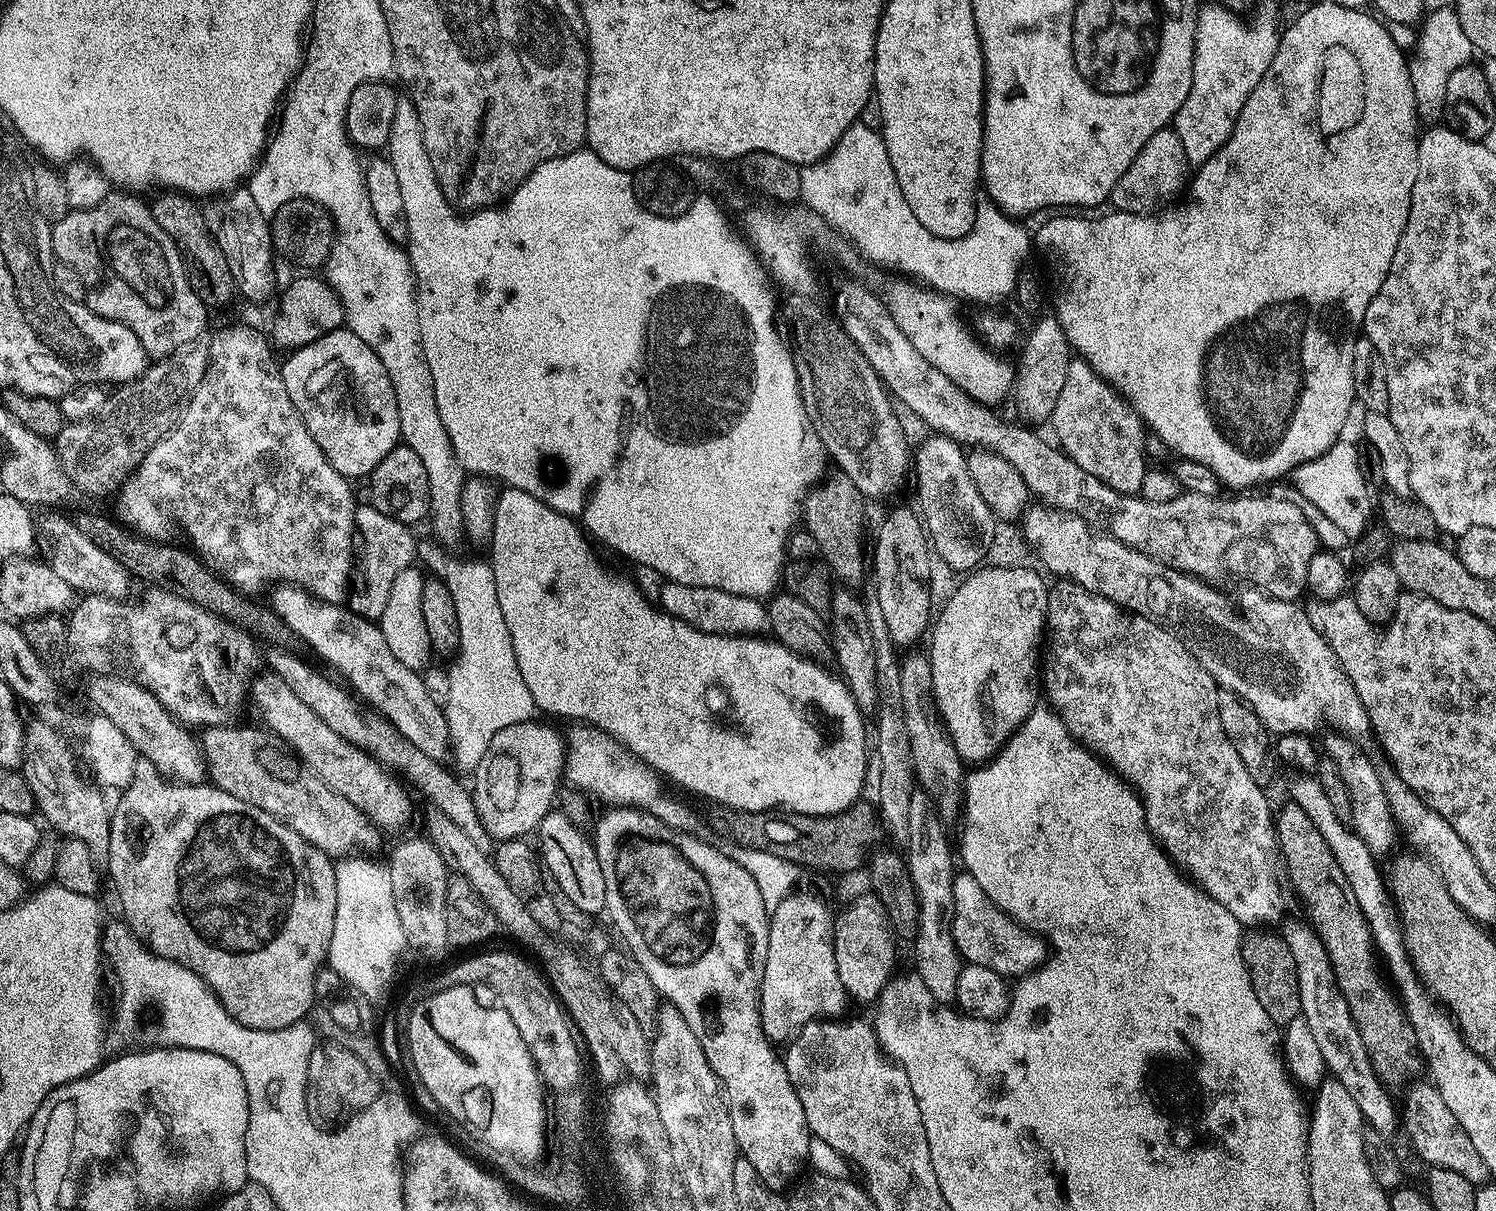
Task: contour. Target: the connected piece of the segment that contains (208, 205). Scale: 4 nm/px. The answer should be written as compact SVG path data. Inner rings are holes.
M237 186L227 194L208 198L202 204L206 226L216 239L218 250L226 258L226 266L230 266L232 282L237 293L240 292L248 300L264 300L272 292L272 229L269 217L265 216L246 186Z

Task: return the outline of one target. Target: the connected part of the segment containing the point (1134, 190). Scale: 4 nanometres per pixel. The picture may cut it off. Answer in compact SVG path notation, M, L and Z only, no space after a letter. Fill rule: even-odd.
M1171 127L1163 128L1154 134L1154 138L1150 138L1150 142L1146 142L1146 146L1142 146L1142 150L1138 150L1138 158L1130 162L1130 170L1118 178L1118 186L1114 186L1110 204L1118 212L1151 216L1167 209L1185 191L1189 180L1190 165L1186 150L1182 150L1182 138L1178 138Z

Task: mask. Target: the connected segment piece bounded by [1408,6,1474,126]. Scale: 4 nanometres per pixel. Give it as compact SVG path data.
M1455 7L1438 8L1423 19L1424 30L1415 41L1416 57L1411 57L1408 73L1410 82L1414 86L1416 99L1416 114L1425 125L1432 126L1444 120L1444 107L1446 106L1446 82L1450 74L1458 70L1458 66L1469 63L1473 59L1474 49L1470 38L1466 38L1462 31L1462 22L1458 22Z

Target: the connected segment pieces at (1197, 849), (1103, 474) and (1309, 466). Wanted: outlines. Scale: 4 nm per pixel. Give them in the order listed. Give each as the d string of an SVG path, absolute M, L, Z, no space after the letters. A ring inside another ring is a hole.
M1057 579L1048 590L1048 611L1046 613L1046 655L1042 660L1042 692L1046 697L1047 703L1050 705L1053 712L1058 713L1064 720L1065 726L1069 732L1079 743L1083 744L1089 751L1095 752L1097 756L1103 758L1119 775L1123 776L1136 790L1141 800L1144 802L1144 817L1148 823L1148 831L1155 838L1157 844L1164 849L1168 854L1169 860L1173 864L1179 866L1199 887L1203 888L1206 895L1212 900L1217 900L1222 906L1226 906L1226 910L1230 910L1230 914L1234 914L1234 918L1242 926L1248 924L1272 924L1284 912L1284 895L1289 894L1290 888L1286 883L1286 869L1283 859L1280 855L1279 847L1276 843L1276 825L1274 823L1274 808L1268 805L1268 800L1265 789L1258 786L1258 782L1254 782L1254 778L1250 778L1249 772L1246 771L1246 766L1242 766L1242 758L1238 758L1238 750L1234 750L1234 746L1230 746L1230 738L1226 738L1226 730L1222 730L1222 718L1218 718L1218 694L1221 689L1218 687L1216 680L1211 676L1206 669L1197 662L1194 654L1188 652L1188 648L1181 640L1177 640L1167 628L1161 628L1152 620L1147 620L1145 616L1133 616L1131 612L1125 612L1123 608L1118 607L1114 602L1110 602L1106 598L1102 598L1098 594L1088 592L1084 588L1072 583L1071 580Z
M1073 358L1070 370L1066 370L1066 383L1062 385L1062 394L1058 394L1050 427L1056 431L1055 443L1071 460L1078 462L1078 466L1082 466L1086 474L1094 474L1098 482L1106 482L1106 486L1119 492L1139 493L1143 476L1150 469L1150 452L1147 447L1144 449L1146 425L1132 404L1083 358Z
M1347 438L1337 440L1334 446L1330 446L1330 450L1326 450L1326 454L1298 466L1291 473L1291 480L1296 487L1295 495L1309 509L1317 508L1342 535L1358 538L1369 527L1368 515L1372 508L1374 512L1374 500L1368 497L1368 484L1360 469L1360 452Z

